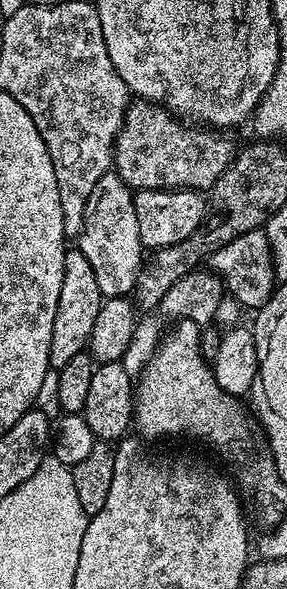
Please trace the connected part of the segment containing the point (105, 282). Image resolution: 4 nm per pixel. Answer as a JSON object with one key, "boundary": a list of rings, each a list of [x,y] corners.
{"boundary":[[[109,170],[98,178],[98,186],[86,202],[84,225],[78,237],[78,251],[94,266],[101,297],[131,297],[136,290],[136,276],[146,260],[146,249],[138,234],[138,214],[134,214],[133,189],[122,182],[120,172]]]}

